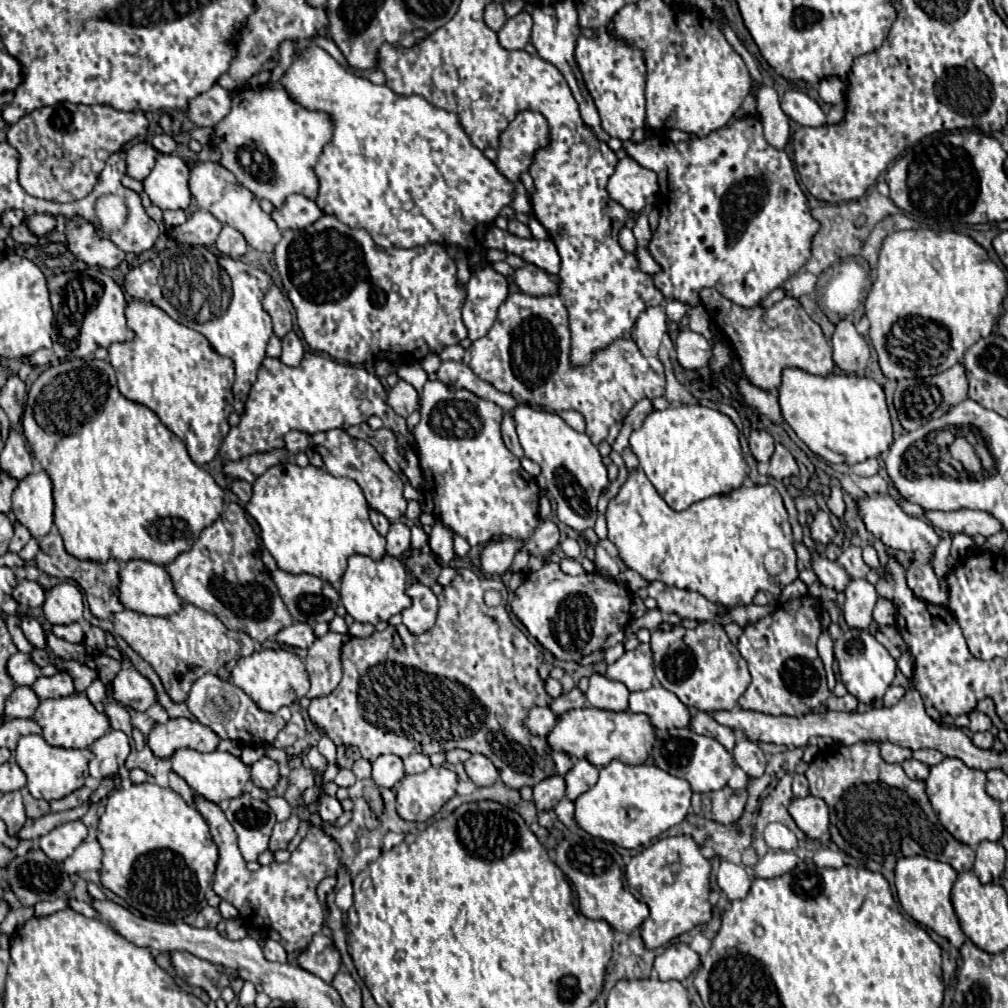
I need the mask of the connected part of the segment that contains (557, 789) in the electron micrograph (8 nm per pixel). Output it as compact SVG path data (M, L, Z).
M550 776L534 786L534 804L538 810L552 810L566 796L562 776Z

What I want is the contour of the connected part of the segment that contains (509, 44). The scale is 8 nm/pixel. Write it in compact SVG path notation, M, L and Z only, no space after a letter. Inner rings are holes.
M520 12L502 26L502 30L498 32L498 40L506 50L524 50L524 46L530 42L530 32L532 32L532 16Z

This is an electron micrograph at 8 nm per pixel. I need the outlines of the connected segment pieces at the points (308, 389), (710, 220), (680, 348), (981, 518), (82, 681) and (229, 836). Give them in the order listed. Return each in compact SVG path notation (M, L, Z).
M306 352L302 362L296 368L290 368L282 364L278 358L264 358L258 380L250 390L248 402L246 402L246 412L240 418L240 424L230 428L228 436L220 442L218 454L224 460L236 462L244 456L250 456L254 452L264 454L272 452L272 448L282 450L284 448L284 434L290 430L300 430L306 434L316 434L316 432L328 432L332 428L344 428L346 420L348 426L366 422L370 416L380 416L384 426L390 430L398 432L398 442L406 446L406 470L404 474L408 476L410 484L420 490L424 480L422 480L422 470L418 456L412 454L408 448L408 432L406 432L406 420L398 416L386 400L386 390L382 382L366 372L364 368L352 366L352 364L342 364L338 360Z
M740 118L724 128L712 130L704 138L684 142L666 142L656 134L646 134L638 144L624 140L622 148L640 166L658 174L660 192L656 208L660 212L660 226L652 234L648 250L662 266L662 272L654 276L654 284L666 300L694 304L702 288L716 288L734 304L754 308L774 288L794 276L810 258L810 244L820 222L810 214L808 198L796 182L786 152L772 148L764 140L760 118Z
M682 330L676 338L676 352L678 352L678 362L684 368L696 370L708 364L712 356L712 344L702 336L692 330Z
M960 508L960 510L952 510L952 512L940 512L940 510L926 510L924 512L926 520L932 522L932 526L944 530L944 532L964 532L968 536L992 536L996 532L1002 530L1000 522L996 522L996 518L992 518L992 514L984 514L978 510L968 510L968 508Z
M56 658L54 664L56 664L58 670L66 670L66 672L72 674L72 678L74 678L74 686L76 686L76 692L86 690L86 688L92 684L92 680L96 678L96 672L90 670L88 666L80 664L80 662L74 662L74 660L68 662L68 660L60 660L60 658Z
M194 796L196 810L206 818L210 832L214 836L214 842L218 844L220 858L216 866L216 878L212 882L214 892L230 902L244 922L246 928L260 928L260 930L276 930L280 934L280 942L288 952L290 964L296 964L296 958L302 950L308 948L312 936L322 930L324 924L324 910L316 896L316 886L326 876L336 876L336 870L340 866L342 848L340 844L324 834L320 826L310 826L308 834L302 838L300 846L292 852L288 862L274 862L268 866L262 866L256 872L250 872L246 868L246 862L238 848L238 838L232 828L232 824L226 820L224 812L218 804L206 800L204 796Z

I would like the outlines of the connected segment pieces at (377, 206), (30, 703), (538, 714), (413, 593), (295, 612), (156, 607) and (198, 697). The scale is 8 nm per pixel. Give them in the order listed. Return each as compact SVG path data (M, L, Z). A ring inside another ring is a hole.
M306 46L306 48L298 48L296 52L296 58L290 66L290 70L284 74L284 78L280 80L280 86L286 88L290 92L290 96L300 102L304 108L308 110L322 110L322 112L328 112L332 118L334 118L334 136L332 136L332 142L330 142L330 148L324 148L324 152L320 154L318 158L318 164L316 164L316 176L320 180L320 192L318 192L318 198L316 198L316 204L320 206L320 210L324 214L334 214L340 222L344 222L346 226L350 228L364 228L370 232L372 240L380 246L380 248L412 248L412 246L418 246L418 244L426 244L426 242L436 242L444 248L448 246L456 246L460 252L464 252L464 256L470 256L474 252L480 252L484 248L484 238L486 238L486 232L494 226L494 220L496 216L500 214L500 210L504 206L510 206L512 204L512 194L514 194L514 182L510 182L504 174L500 174L500 170L496 168L496 164L492 160L488 160L484 156L482 150L478 150L468 134L464 132L464 128L460 126L458 122L458 116L454 112L448 112L448 110L442 110L442 108L436 108L434 104L430 104L426 98L422 96L398 96L396 92L392 92L388 86L378 86L378 84L372 84L370 80L366 78L360 78L360 76L354 76L350 72L346 72L326 50L318 48L318 46Z
M16 686L12 696L6 700L8 718L32 718L40 700L32 686Z
M532 708L526 718L526 726L532 730L532 734L538 736L548 736L556 722L558 722L558 714L552 712L550 708Z
M414 582L406 590L406 594L412 598L412 606L402 610L402 618L404 618L402 622L412 634L418 636L434 626L436 612L438 612L438 598L428 586L420 582Z
M284 570L272 572L272 578L294 620L314 626L318 622L330 622L336 616L340 596L332 584L312 574L290 574Z
M130 560L122 566L120 572L120 602L140 614L146 616L172 616L176 614L184 602L174 590L174 582L164 566L146 562L146 560Z
M206 674L200 680L196 680L196 684L190 690L190 696L188 696L186 704L188 704L190 712L194 714L194 718L198 722L210 726L212 730L216 730L216 734L222 740L226 740L226 738L238 740L242 746L250 746L250 744L254 744L254 746L270 746L274 742L276 734L290 720L290 708L282 708L276 714L264 712L238 686L234 686L230 682L222 682L220 678L212 676L212 674Z

